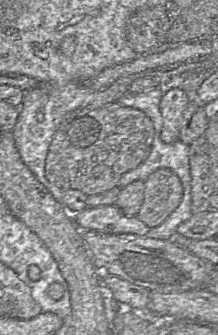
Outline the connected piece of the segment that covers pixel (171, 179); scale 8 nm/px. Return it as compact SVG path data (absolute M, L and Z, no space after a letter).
M159 168L145 181L144 200L137 215L149 228L164 222L180 205L183 186L169 168Z

